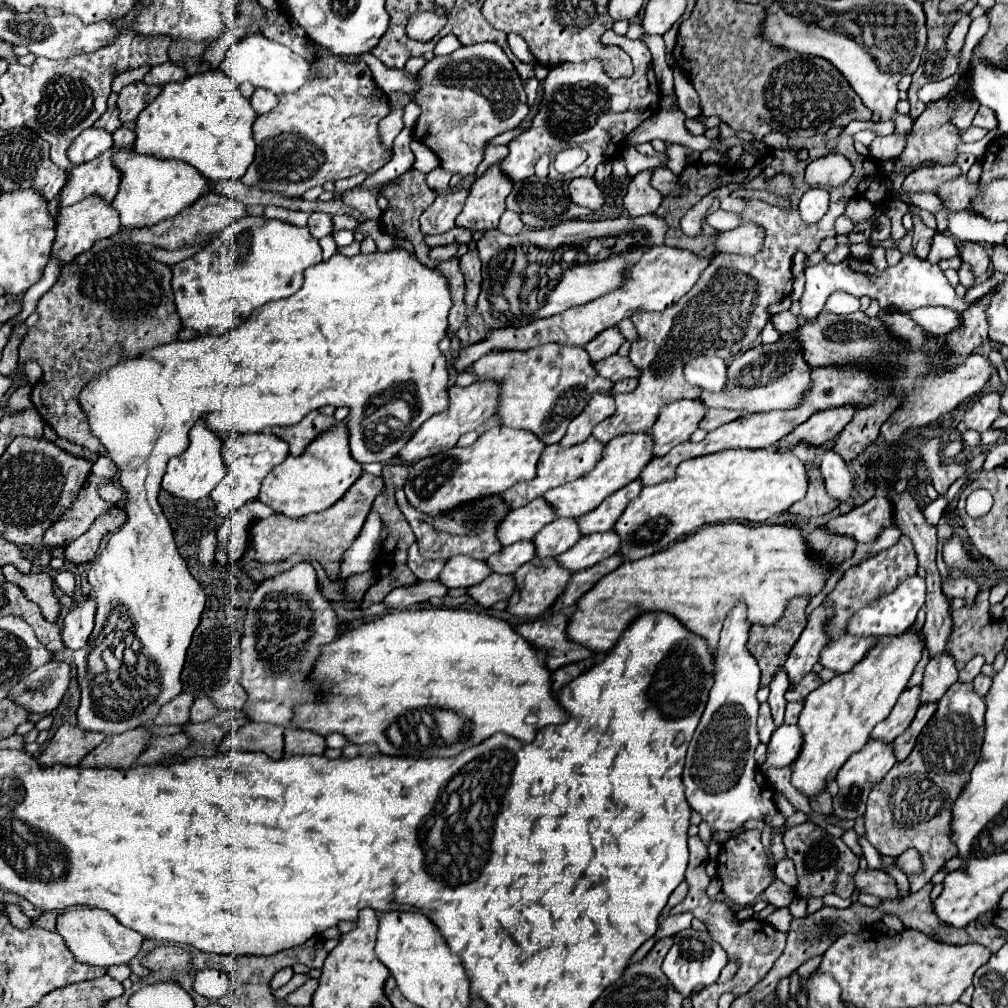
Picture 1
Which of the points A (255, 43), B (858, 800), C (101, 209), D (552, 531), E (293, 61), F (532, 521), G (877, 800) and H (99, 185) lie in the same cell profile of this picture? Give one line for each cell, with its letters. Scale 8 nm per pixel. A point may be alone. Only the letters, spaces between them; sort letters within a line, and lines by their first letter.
A E
B
C
D
F
G
H

